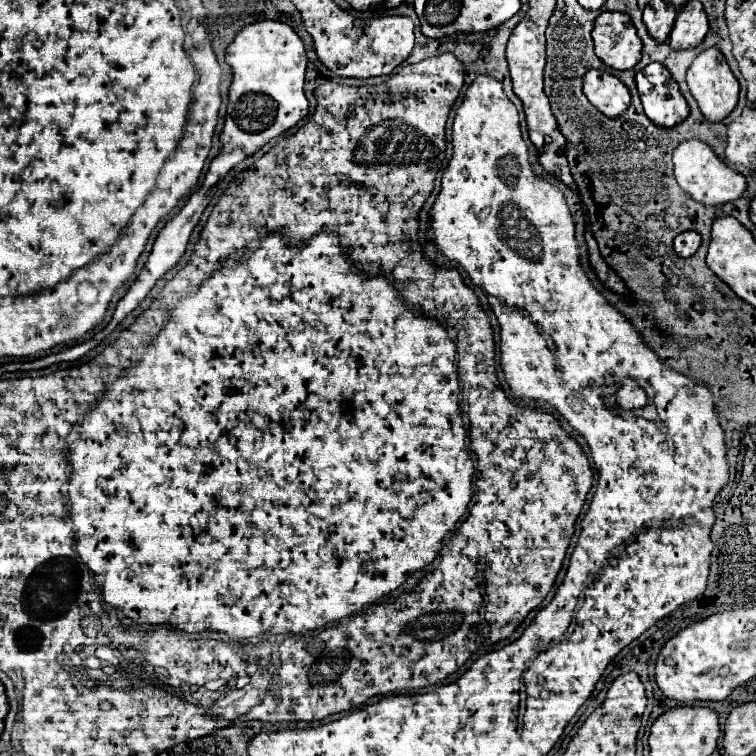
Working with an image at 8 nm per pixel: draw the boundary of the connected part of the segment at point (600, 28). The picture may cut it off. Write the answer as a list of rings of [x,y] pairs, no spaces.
[[[602,12],[592,30],[596,56],[614,70],[628,70],[640,62],[642,42],[628,14]]]

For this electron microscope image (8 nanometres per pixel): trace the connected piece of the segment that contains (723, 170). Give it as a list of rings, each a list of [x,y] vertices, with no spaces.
[[[686,140],[686,142],[678,144],[674,150],[674,156],[672,156],[672,162],[674,162],[674,176],[676,176],[678,186],[700,204],[706,204],[706,206],[728,204],[728,202],[742,198],[746,192],[746,178],[742,174],[734,172],[732,168],[728,168],[712,152],[712,148],[700,140]]]

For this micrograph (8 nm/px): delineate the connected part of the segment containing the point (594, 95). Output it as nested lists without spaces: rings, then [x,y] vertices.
[[[590,70],[584,74],[584,96],[608,118],[624,114],[630,106],[628,88],[610,72]]]

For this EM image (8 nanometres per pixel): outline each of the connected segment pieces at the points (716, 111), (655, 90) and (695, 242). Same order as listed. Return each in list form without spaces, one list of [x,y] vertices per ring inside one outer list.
[[[710,48],[710,50],[704,50],[702,54],[698,54],[696,60],[692,62],[692,66],[688,68],[686,80],[688,80],[690,92],[692,92],[694,100],[698,102],[698,108],[706,120],[722,122],[734,110],[734,106],[738,102],[738,80],[730,72],[728,62],[720,54],[718,48]]]
[[[648,64],[636,74],[638,94],[646,116],[662,128],[674,128],[688,118],[688,104],[676,80],[662,64]]]
[[[688,230],[688,232],[682,232],[674,238],[674,250],[680,258],[690,258],[700,246],[700,234],[694,232],[694,230]]]

